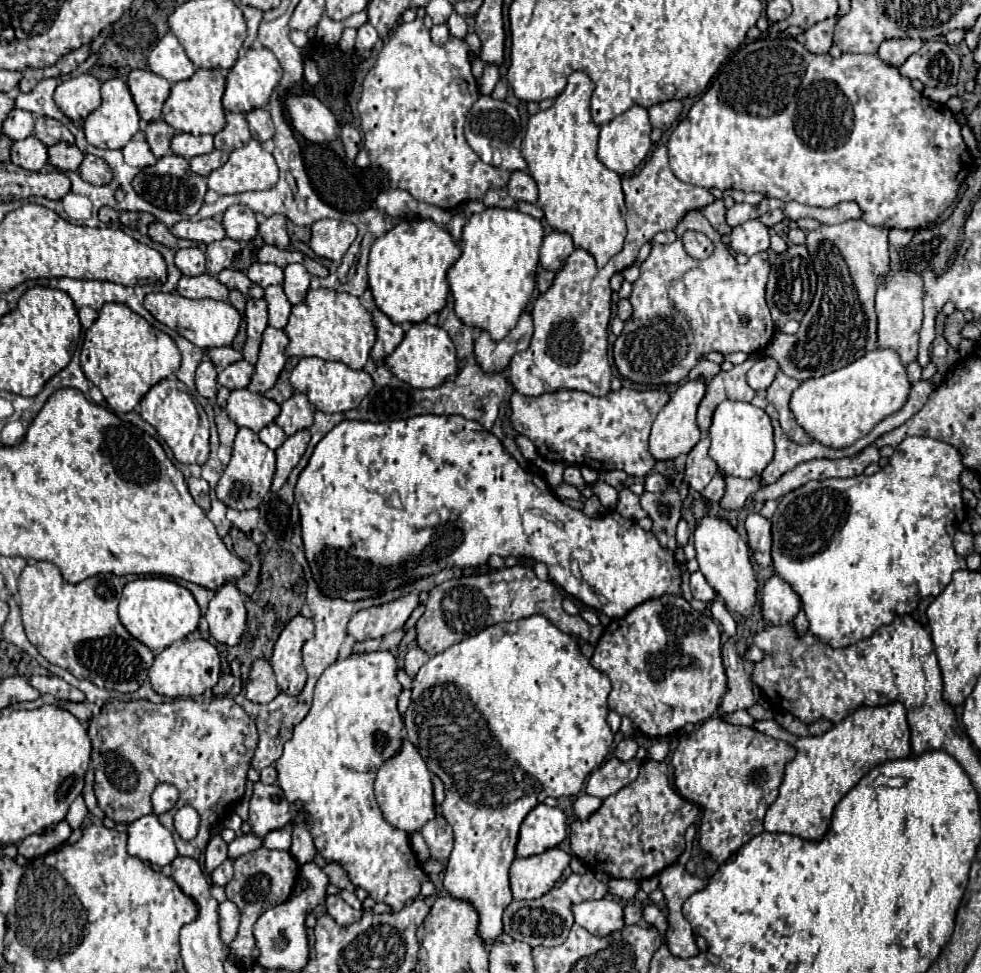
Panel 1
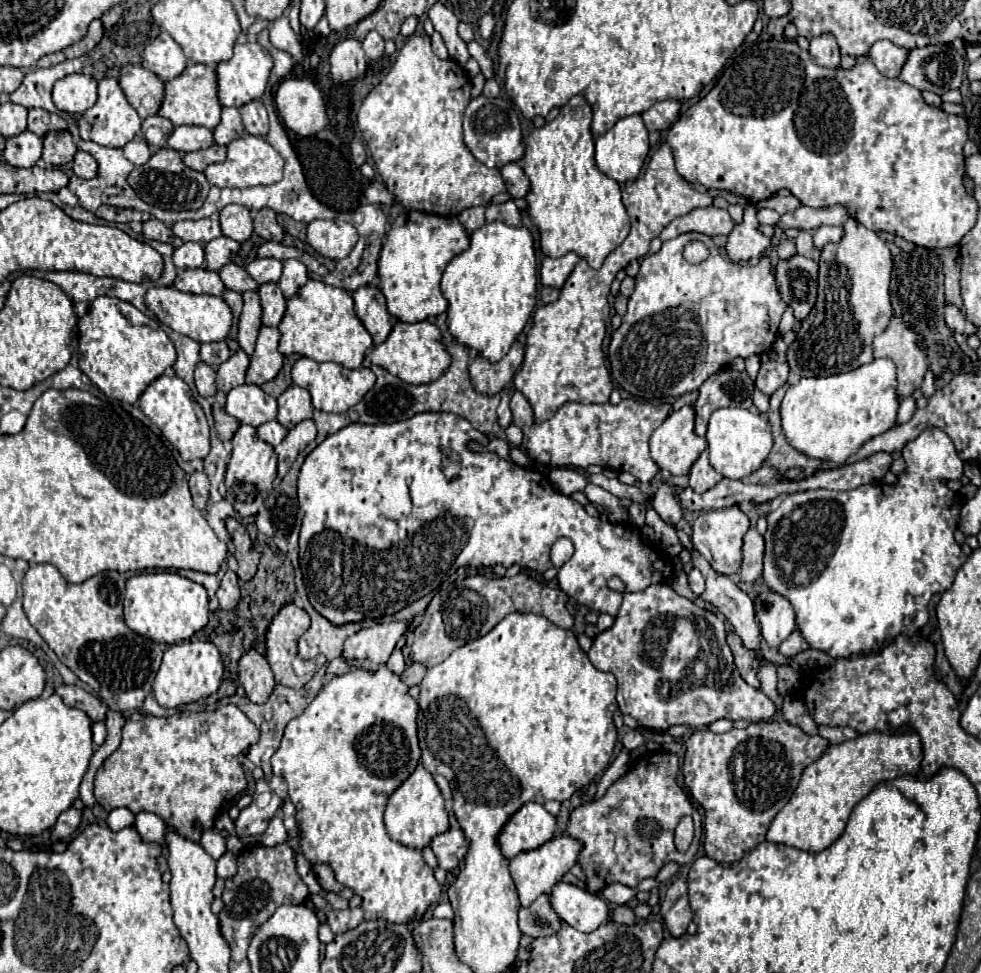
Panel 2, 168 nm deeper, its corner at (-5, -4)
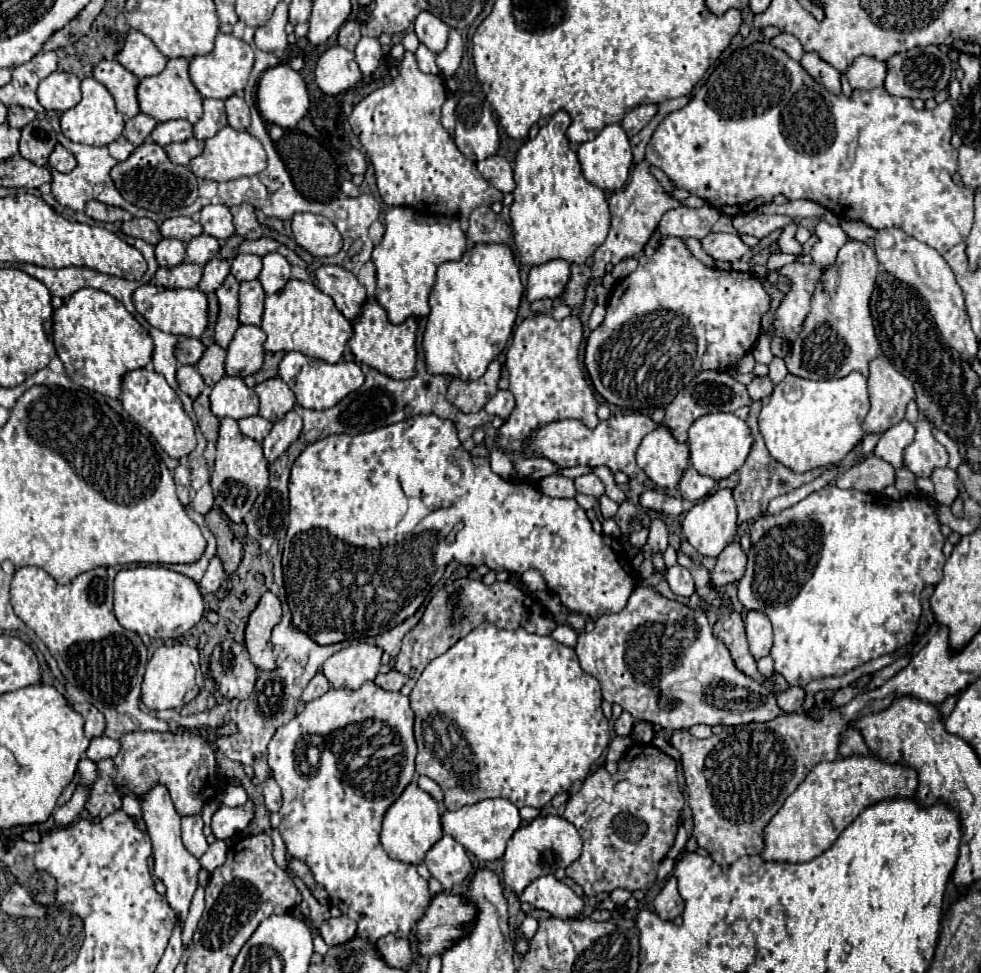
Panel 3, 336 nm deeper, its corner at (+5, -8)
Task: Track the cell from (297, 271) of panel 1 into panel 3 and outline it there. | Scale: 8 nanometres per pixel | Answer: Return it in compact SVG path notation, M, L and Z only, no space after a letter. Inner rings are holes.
M276 252L264 256L262 262L264 262L264 268L262 268L258 280L262 282L264 292L270 296L270 294L276 294L278 290L282 290L286 286L286 282L292 278L290 264L284 256L280 256Z

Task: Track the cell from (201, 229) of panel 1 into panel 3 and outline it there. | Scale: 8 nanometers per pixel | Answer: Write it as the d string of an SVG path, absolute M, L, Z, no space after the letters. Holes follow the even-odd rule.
M178 216L178 218L166 220L160 226L160 232L164 238L178 238L186 244L186 242L190 242L190 238L196 238L198 234L202 234L202 226L200 226L200 222L196 222L192 218Z

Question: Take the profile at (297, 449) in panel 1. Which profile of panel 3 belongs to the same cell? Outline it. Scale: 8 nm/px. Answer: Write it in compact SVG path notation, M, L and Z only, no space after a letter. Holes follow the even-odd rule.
M292 410L280 422L276 422L270 434L264 438L262 448L264 448L266 460L270 464L276 462L288 450L288 446L298 440L300 432L302 432L302 418L298 416L298 412Z

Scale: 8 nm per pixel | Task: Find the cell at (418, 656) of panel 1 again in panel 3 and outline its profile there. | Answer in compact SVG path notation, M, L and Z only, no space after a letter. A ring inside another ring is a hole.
M390 670L388 674L378 674L374 682L384 690L400 690L408 682L408 678L406 674L400 674L398 670Z

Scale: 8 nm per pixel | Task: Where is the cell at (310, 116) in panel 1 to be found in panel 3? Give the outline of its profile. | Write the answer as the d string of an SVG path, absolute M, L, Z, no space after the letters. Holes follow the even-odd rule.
M278 64L262 74L256 98L260 114L280 128L296 128L310 108L304 80L288 64Z

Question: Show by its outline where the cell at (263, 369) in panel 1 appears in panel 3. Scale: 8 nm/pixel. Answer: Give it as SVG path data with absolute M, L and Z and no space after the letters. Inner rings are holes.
M240 326L226 354L226 374L246 378L256 374L264 364L266 334L258 326Z

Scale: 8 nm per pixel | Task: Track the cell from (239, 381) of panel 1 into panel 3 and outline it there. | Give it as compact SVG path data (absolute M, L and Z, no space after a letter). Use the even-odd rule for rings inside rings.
M212 344L206 348L204 356L198 362L198 372L204 378L204 382L212 388L220 378L224 378L224 360L226 360L226 350L220 348L218 344Z

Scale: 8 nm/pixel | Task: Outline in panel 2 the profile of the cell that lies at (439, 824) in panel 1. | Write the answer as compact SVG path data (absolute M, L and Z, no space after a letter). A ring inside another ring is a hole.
M450 828L448 832L438 834L432 840L430 846L432 846L432 850L434 850L436 858L438 858L440 868L444 868L446 872L452 872L454 868L458 868L460 862L466 856L466 850L468 850L466 836L464 836L464 832L460 828Z

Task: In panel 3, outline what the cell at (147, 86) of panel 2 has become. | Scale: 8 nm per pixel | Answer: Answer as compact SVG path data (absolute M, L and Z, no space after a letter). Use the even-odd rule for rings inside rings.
M102 60L96 68L94 68L94 78L98 82L102 82L108 92L112 94L112 98L116 100L118 110L126 116L126 118L134 118L134 114L138 114L138 78L128 72L118 60Z

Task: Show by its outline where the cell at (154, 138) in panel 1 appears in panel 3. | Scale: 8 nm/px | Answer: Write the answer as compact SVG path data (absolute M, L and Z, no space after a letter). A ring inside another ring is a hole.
M136 114L134 118L128 118L126 120L126 128L124 128L124 136L134 144L134 146L140 146L154 130L156 126L156 120L146 116L146 114Z

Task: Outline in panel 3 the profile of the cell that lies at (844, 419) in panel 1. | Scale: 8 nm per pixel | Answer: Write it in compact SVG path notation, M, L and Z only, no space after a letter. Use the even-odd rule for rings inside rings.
M850 372L848 376L840 380L804 380L794 374L788 374L772 392L770 400L762 406L762 412L758 416L760 432L764 436L766 448L784 466L788 466L794 472L808 472L812 468L828 466L840 462L862 438L864 438L864 418L870 410L870 400L868 400L868 378L862 376L860 372Z

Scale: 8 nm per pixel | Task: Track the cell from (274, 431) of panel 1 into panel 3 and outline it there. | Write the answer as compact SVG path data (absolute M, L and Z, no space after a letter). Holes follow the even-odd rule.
M250 416L250 418L242 418L238 420L238 426L240 426L240 432L256 442L262 442L262 438L266 438L266 434L270 432L270 426L272 422L264 420L262 416Z

